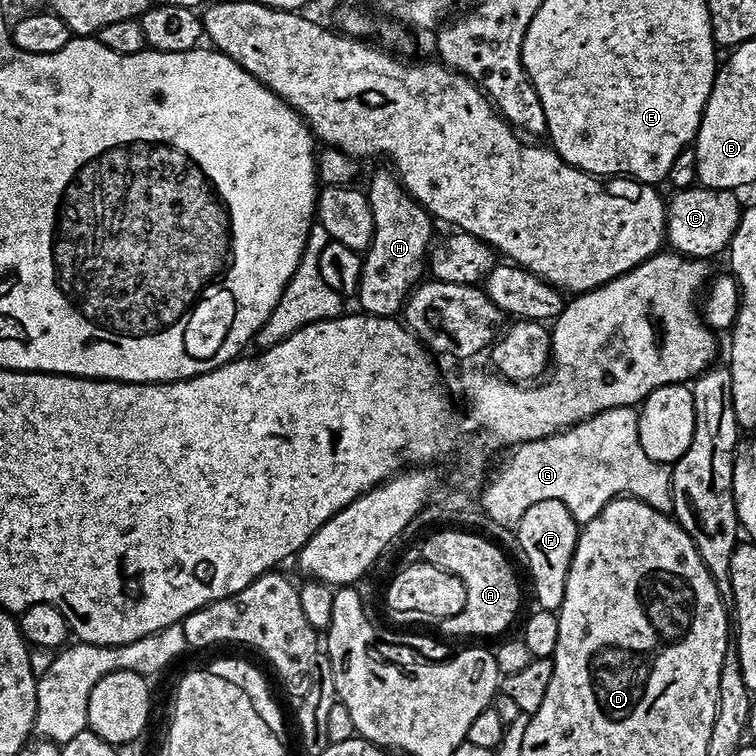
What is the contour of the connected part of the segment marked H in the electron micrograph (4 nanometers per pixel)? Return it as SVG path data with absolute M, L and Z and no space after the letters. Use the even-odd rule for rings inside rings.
M391 171L388 172L374 173L366 187L366 195L374 214L374 234L360 262L362 274L355 299L360 300L361 313L395 317L403 309L410 291L425 275L426 257L434 240L434 220L406 191L399 179Z

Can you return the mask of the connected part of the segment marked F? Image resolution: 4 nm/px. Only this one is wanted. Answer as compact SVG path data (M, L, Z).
M557 500L534 502L526 514L522 514L514 535L520 539L520 548L524 551L524 560L528 563L528 572L532 575L532 588L536 591L536 600L546 612L556 612L562 606L566 594L566 574L574 558L578 525L576 520Z

